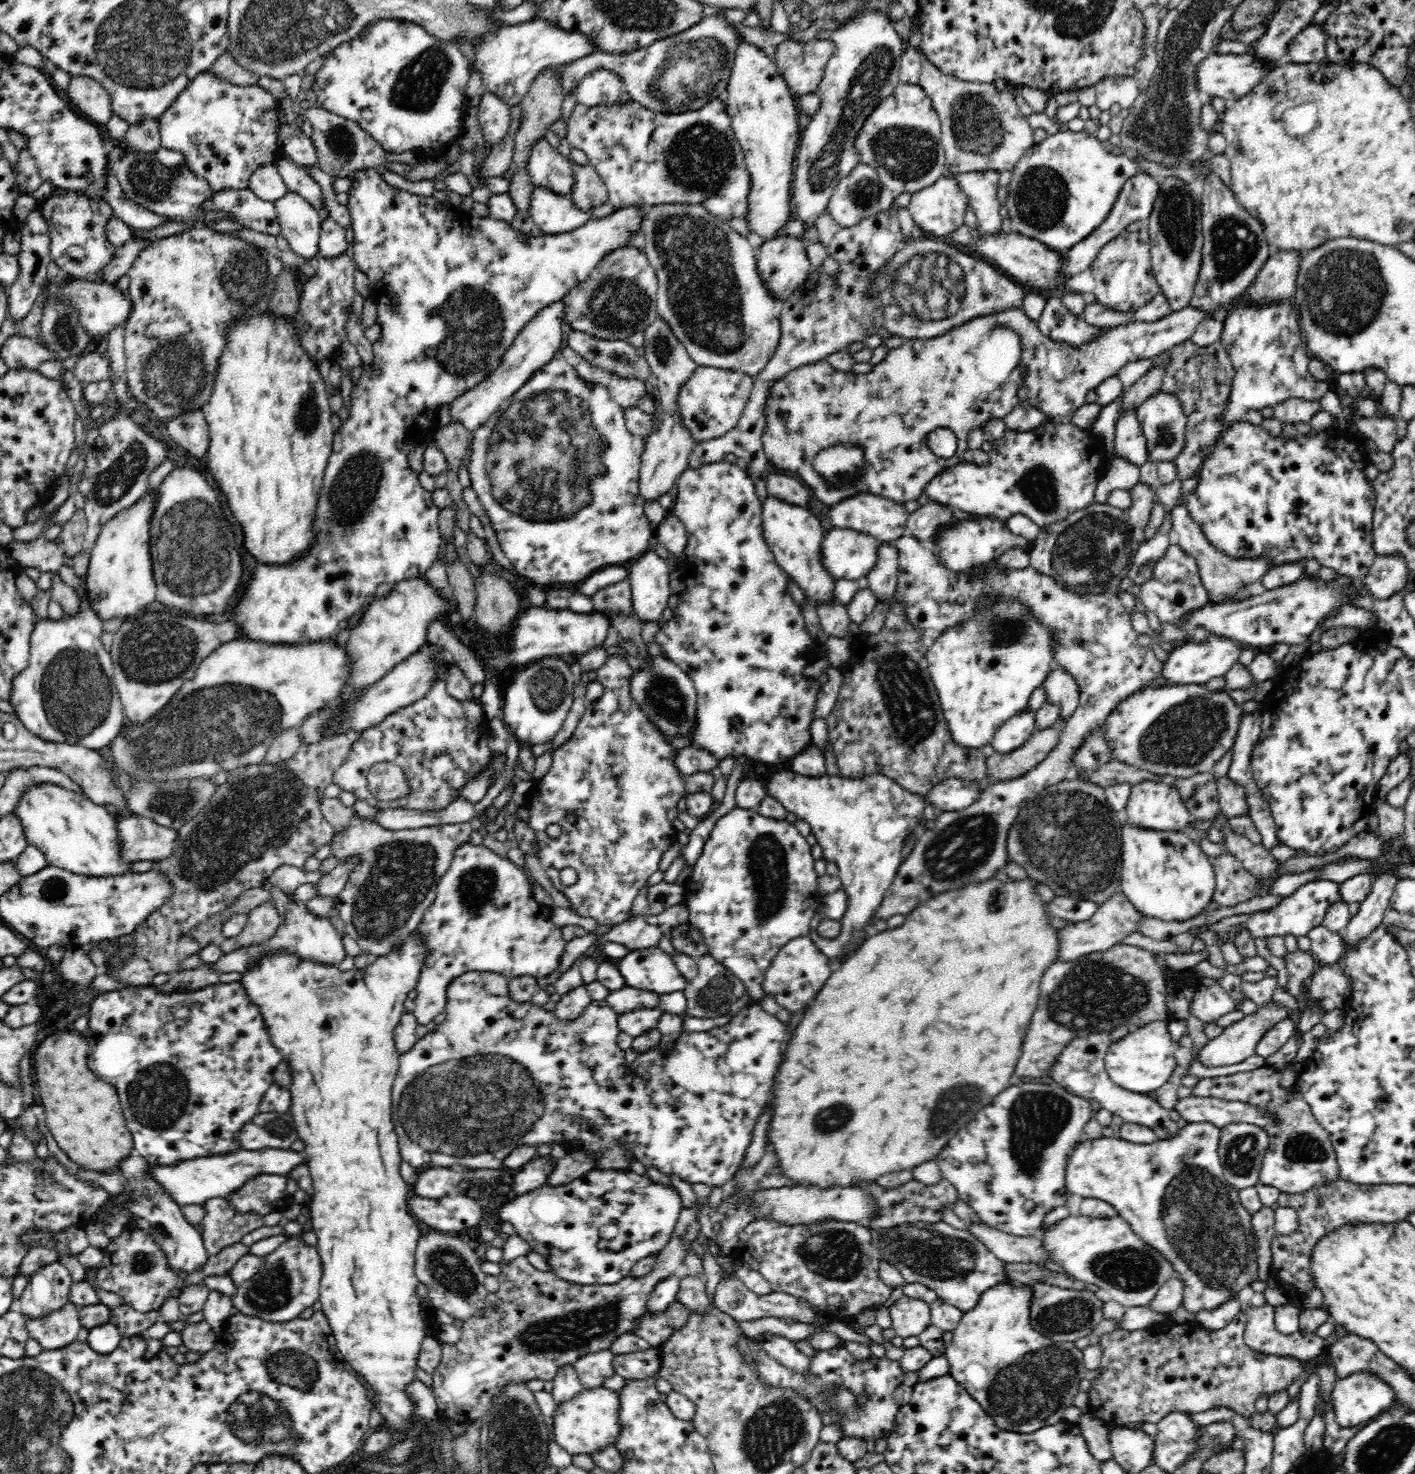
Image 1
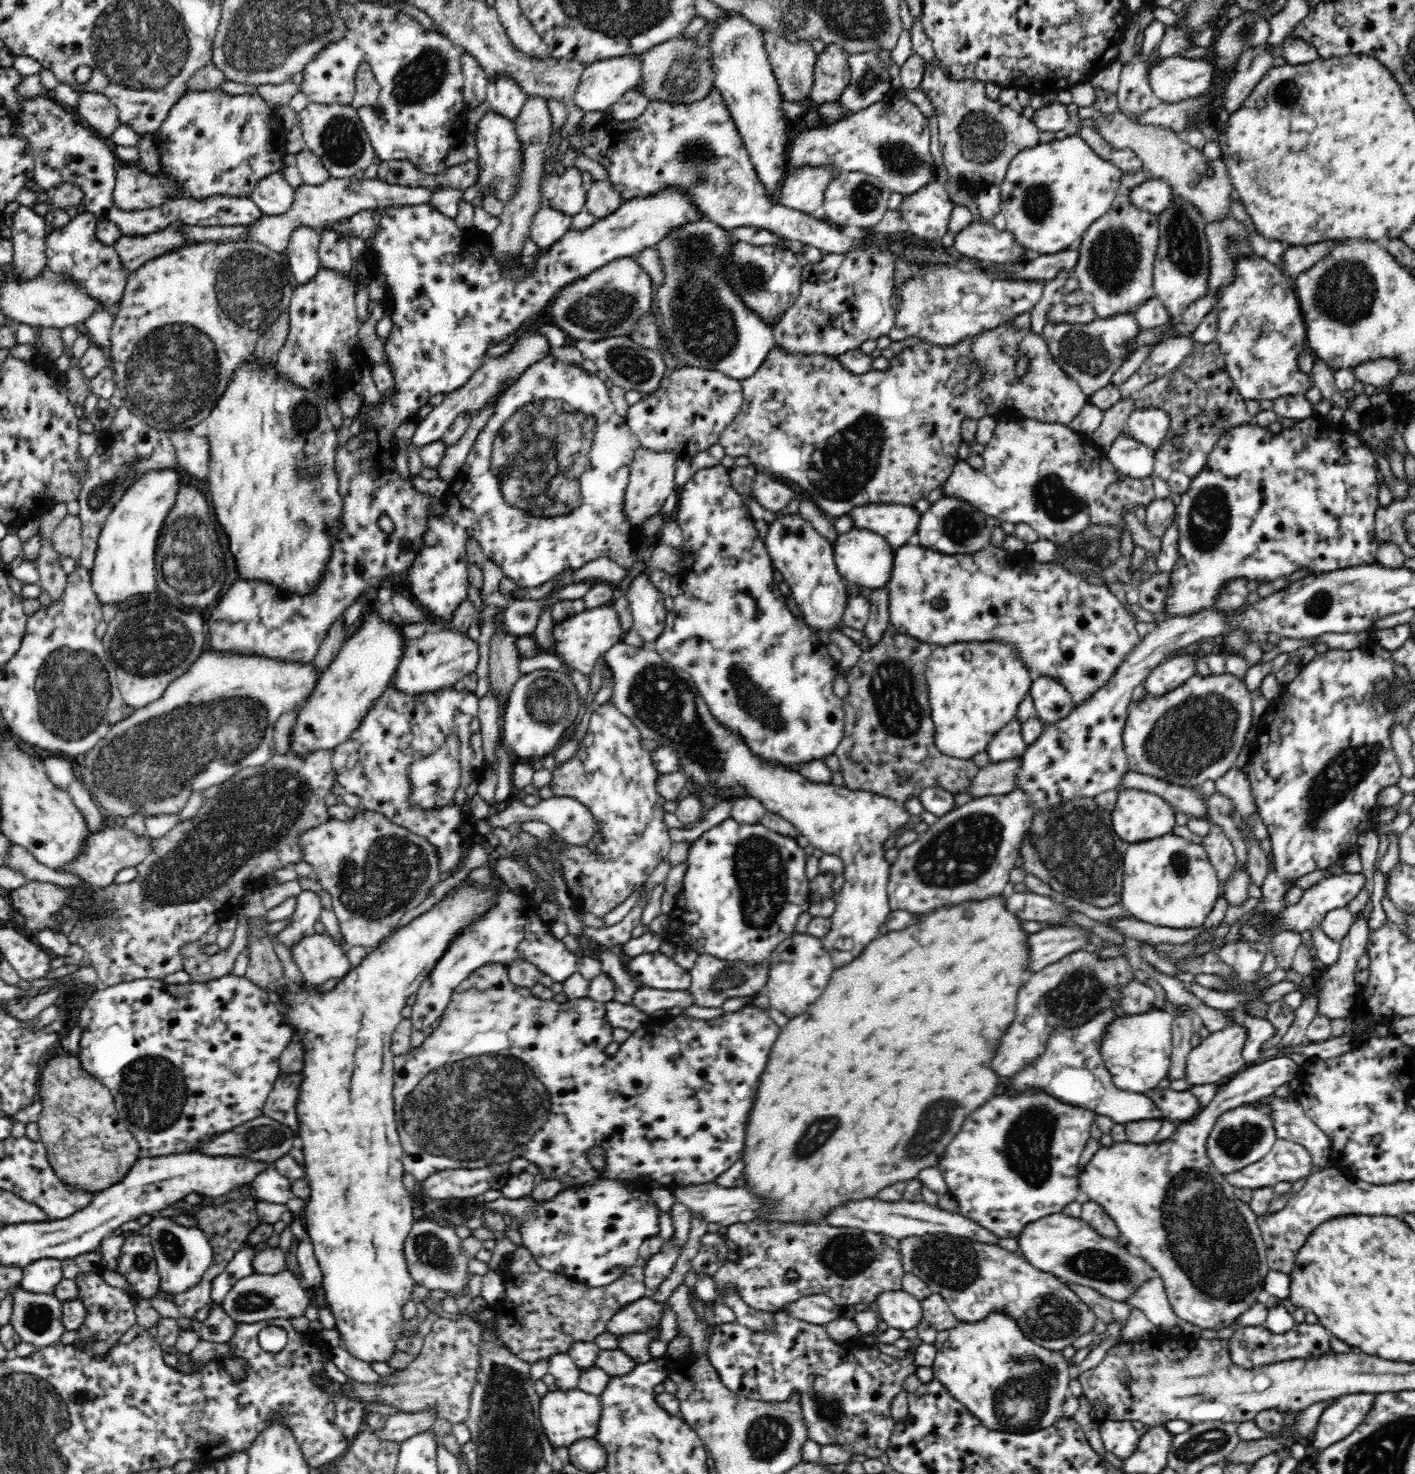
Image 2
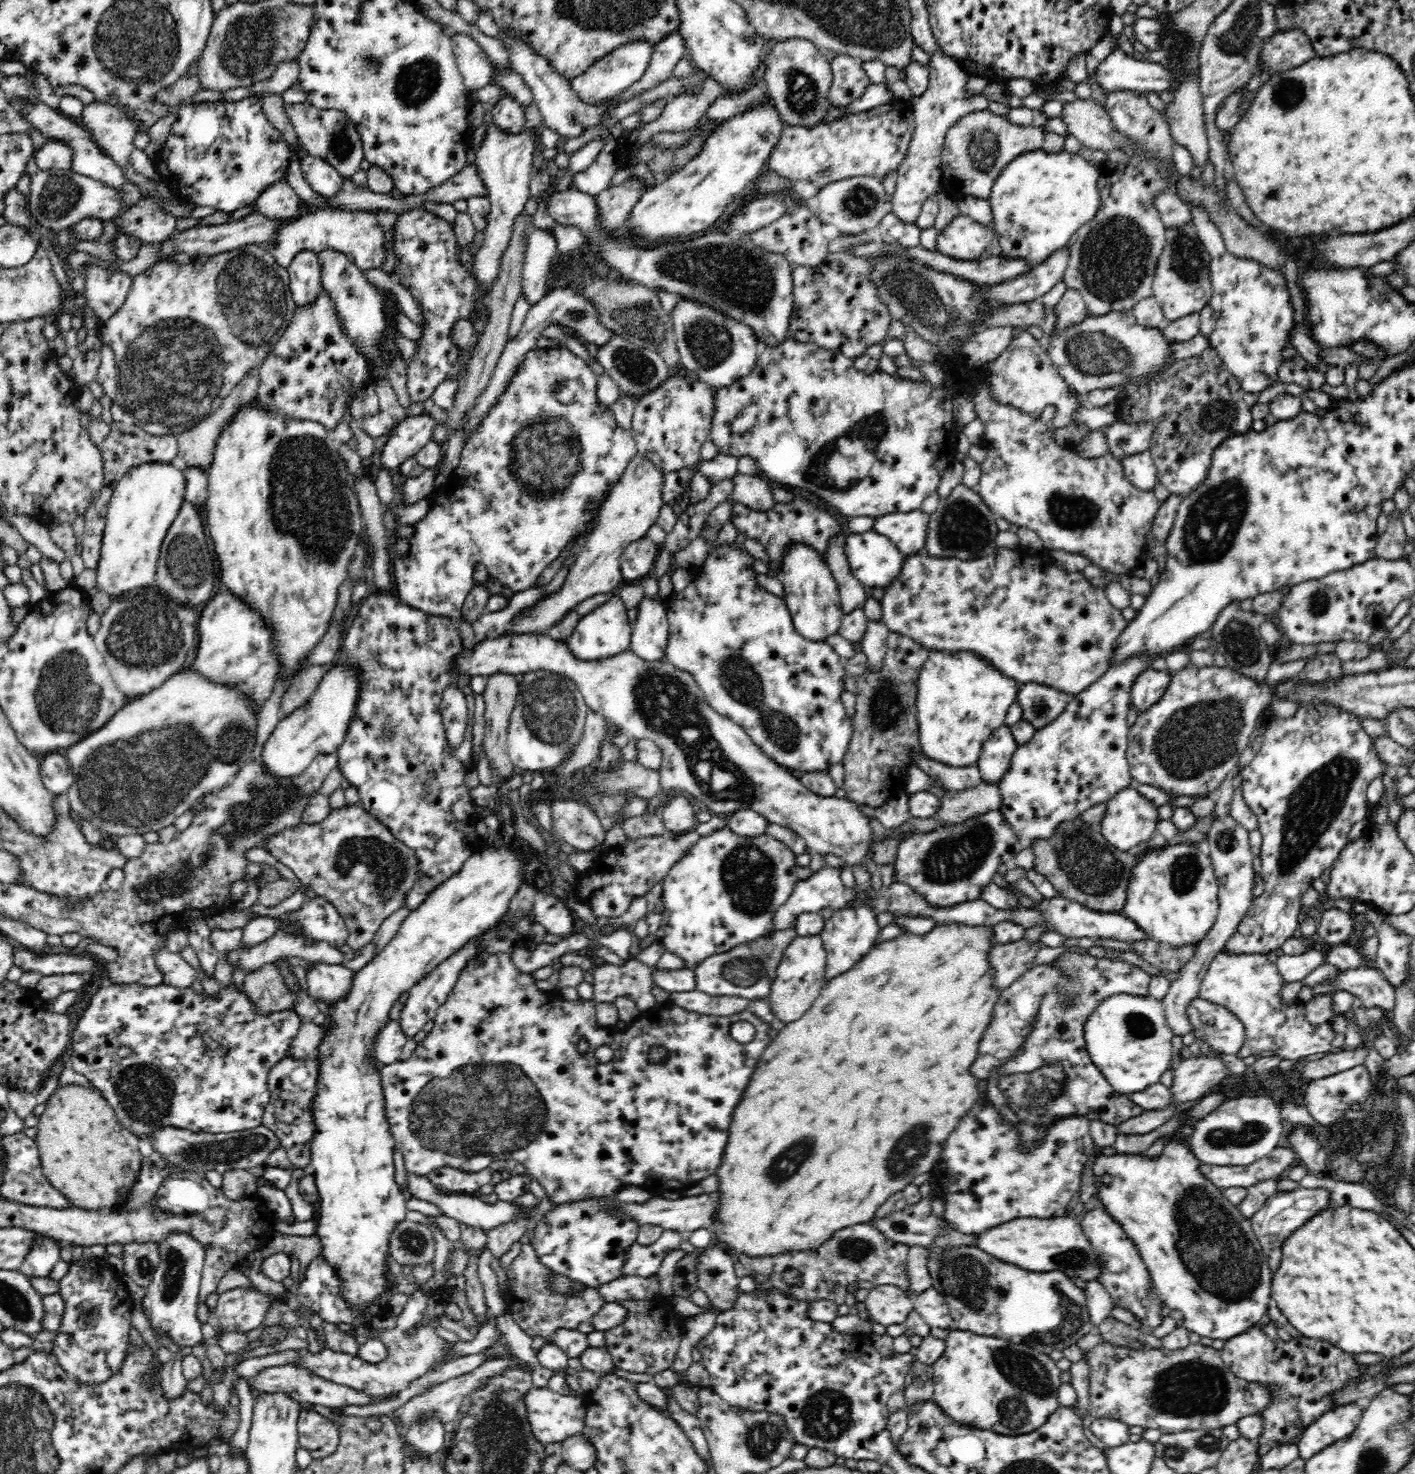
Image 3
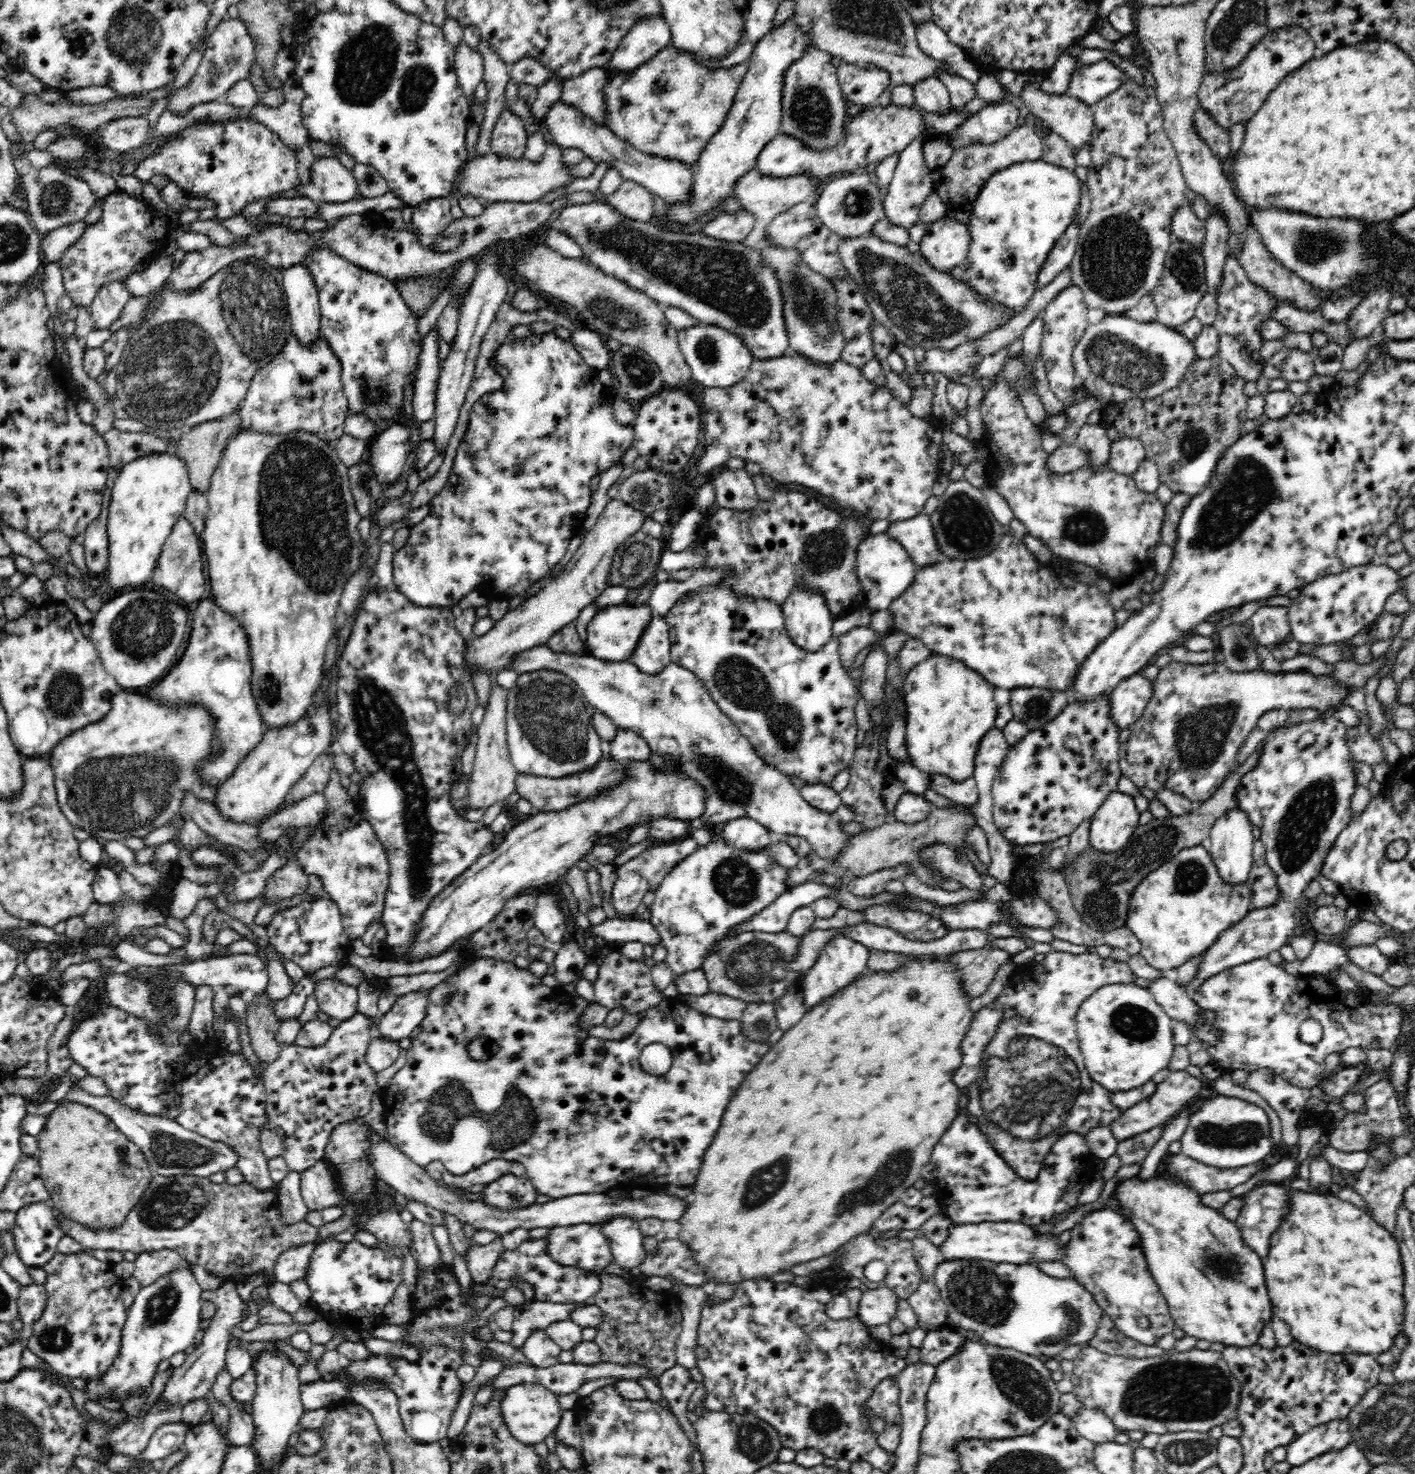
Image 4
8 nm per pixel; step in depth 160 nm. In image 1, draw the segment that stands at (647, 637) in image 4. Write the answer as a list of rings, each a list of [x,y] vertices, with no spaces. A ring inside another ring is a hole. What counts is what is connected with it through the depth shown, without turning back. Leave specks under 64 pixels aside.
[[[647,550],[628,567],[633,603],[632,614],[637,616],[640,623],[660,623],[671,596],[669,574],[674,567],[651,550]]]

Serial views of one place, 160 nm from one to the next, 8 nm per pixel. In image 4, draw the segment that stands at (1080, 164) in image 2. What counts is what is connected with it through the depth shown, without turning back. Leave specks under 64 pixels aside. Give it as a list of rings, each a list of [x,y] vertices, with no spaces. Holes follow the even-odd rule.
[[[1042,159],[1012,164],[1011,167],[999,170],[980,188],[972,204],[970,220],[967,223],[970,246],[966,262],[963,263],[966,279],[962,278],[962,283],[966,283],[986,301],[1006,307],[1010,313],[1008,321],[1014,315],[1020,314],[1038,288],[1038,275],[1047,256],[1075,218],[1079,208],[1078,202],[1080,180],[1074,171]]]

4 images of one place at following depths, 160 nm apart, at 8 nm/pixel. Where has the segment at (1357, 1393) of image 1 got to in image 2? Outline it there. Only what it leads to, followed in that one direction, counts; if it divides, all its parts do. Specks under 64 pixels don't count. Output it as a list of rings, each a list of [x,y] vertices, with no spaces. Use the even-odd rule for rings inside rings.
[[[1356,1393],[1339,1396],[1328,1408],[1323,1410],[1313,1434],[1310,1445],[1320,1452],[1339,1440],[1344,1440],[1364,1416],[1370,1412],[1378,1397],[1372,1393]]]

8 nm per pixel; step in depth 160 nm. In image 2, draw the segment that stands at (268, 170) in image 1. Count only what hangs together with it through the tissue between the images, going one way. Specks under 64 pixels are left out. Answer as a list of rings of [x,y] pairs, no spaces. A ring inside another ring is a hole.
[[[281,171],[269,174],[258,181],[250,198],[256,207],[267,216],[279,216],[290,210],[295,189],[288,184]]]

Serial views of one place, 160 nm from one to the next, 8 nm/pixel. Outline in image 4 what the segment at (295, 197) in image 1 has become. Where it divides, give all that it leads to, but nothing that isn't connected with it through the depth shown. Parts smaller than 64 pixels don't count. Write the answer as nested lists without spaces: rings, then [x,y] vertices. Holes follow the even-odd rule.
[[[303,263],[295,264],[290,268],[282,270],[282,288],[287,296],[290,313],[291,336],[298,339],[300,347],[315,347],[321,336],[321,310],[319,305],[318,289],[308,268]]]

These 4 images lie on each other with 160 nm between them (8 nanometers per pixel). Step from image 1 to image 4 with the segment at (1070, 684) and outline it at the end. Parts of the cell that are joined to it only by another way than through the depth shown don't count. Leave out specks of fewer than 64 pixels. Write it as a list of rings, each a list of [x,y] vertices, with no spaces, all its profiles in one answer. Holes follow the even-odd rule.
[[[1044,687],[1015,688],[1010,690],[1009,706],[1012,710],[1012,718],[1026,725],[1029,730],[1036,730],[1044,726],[1049,720],[1054,720],[1068,703],[1066,692],[1047,689]]]

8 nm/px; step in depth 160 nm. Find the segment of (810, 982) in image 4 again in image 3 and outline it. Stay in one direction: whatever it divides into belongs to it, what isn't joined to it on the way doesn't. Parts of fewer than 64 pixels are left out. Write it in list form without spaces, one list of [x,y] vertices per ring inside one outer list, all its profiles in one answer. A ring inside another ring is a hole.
[[[860,903],[857,907],[835,910],[833,915],[825,921],[824,928],[819,934],[826,951],[824,982],[850,971],[879,943],[881,928],[876,923],[876,916],[877,914],[870,907]]]

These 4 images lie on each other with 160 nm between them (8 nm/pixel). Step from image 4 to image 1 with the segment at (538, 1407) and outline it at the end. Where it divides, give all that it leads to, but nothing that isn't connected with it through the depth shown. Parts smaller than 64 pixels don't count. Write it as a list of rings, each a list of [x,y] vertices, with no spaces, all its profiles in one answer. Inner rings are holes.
[[[604,1387],[583,1388],[566,1402],[558,1402],[552,1414],[552,1433],[560,1448],[573,1454],[590,1454],[600,1448],[614,1445],[620,1434],[618,1423],[620,1399],[618,1393]]]

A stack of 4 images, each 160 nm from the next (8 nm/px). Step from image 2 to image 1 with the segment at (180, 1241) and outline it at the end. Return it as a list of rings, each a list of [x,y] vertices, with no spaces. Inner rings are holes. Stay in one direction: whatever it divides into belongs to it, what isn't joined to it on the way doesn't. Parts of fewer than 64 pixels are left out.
[[[126,1157],[120,1164],[120,1174],[123,1179],[128,1179],[130,1189],[133,1191],[133,1203],[127,1206],[126,1212],[133,1213],[135,1216],[144,1218],[150,1224],[148,1233],[152,1241],[166,1255],[166,1263],[172,1271],[178,1275],[187,1276],[196,1270],[202,1270],[210,1256],[205,1249],[203,1233],[186,1220],[181,1206],[172,1201],[172,1197],[164,1193],[164,1190],[154,1180],[147,1180],[147,1162],[142,1157]]]

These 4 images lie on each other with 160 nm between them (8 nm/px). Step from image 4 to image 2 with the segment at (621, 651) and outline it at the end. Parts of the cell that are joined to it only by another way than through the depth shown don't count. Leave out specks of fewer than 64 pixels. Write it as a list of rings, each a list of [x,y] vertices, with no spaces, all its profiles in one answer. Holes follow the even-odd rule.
[[[605,605],[585,610],[574,615],[564,622],[555,625],[554,640],[556,641],[556,650],[562,654],[566,663],[572,668],[576,668],[582,674],[589,675],[598,658],[608,652],[609,648],[620,644],[622,641],[622,625],[620,625],[620,616],[614,606]]]

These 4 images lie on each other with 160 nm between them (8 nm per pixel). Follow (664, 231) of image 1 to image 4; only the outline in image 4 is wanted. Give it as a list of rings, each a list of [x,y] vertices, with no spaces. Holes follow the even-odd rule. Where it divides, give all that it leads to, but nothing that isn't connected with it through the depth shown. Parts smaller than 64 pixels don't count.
[[[698,324],[678,331],[679,347],[692,371],[693,380],[708,388],[726,388],[740,382],[754,363],[740,337],[716,325]]]

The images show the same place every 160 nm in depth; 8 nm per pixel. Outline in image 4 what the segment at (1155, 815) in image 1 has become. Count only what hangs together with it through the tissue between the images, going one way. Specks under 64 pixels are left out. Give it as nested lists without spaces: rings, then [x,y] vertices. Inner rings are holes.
[[[1111,792],[1090,819],[1088,847],[1114,852],[1126,846],[1139,826],[1138,813],[1132,795]]]

